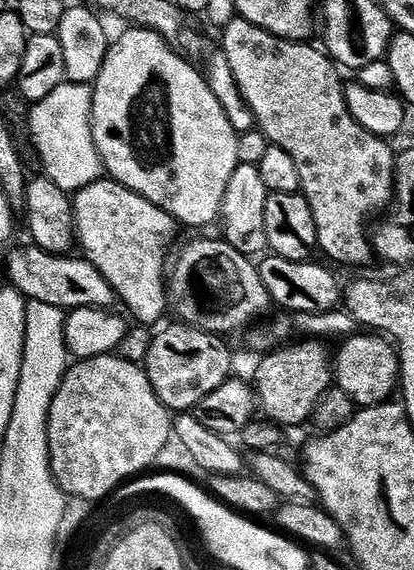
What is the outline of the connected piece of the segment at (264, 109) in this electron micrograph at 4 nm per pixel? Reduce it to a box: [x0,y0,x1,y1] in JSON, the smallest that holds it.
[221,17,397,267]

